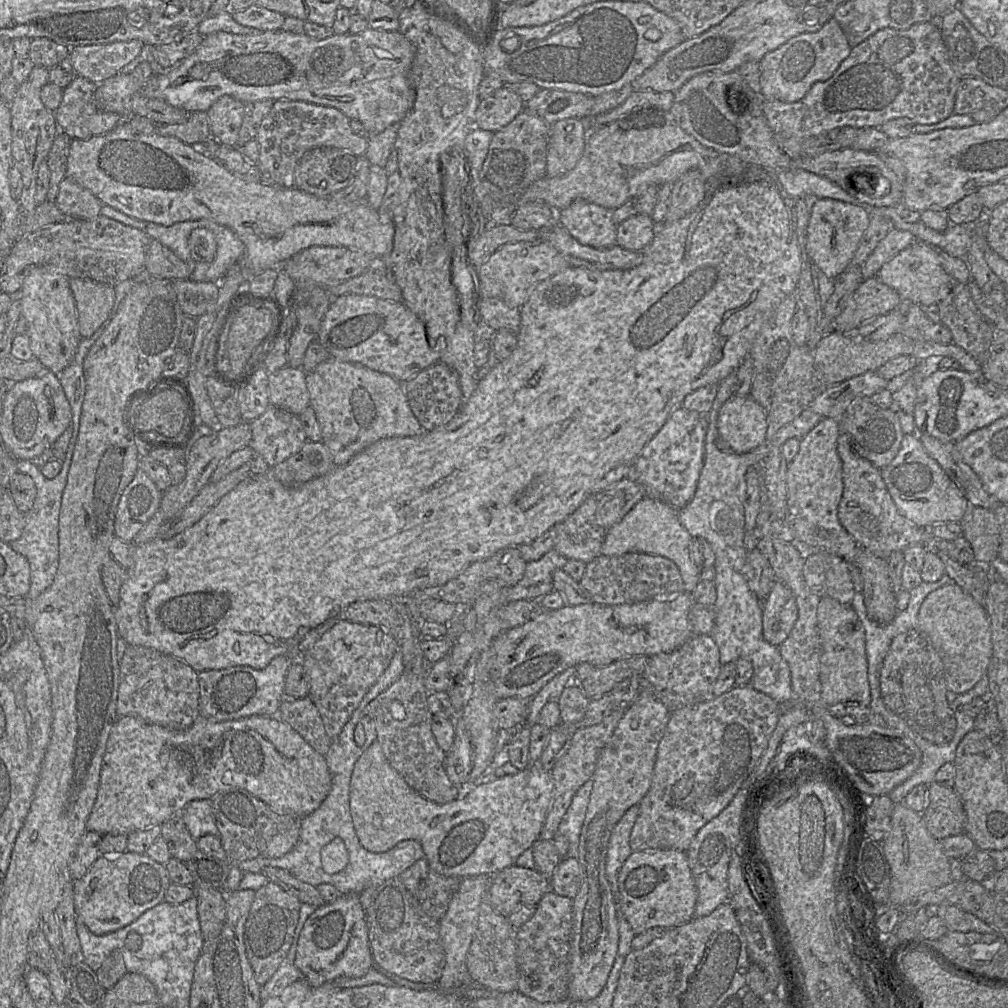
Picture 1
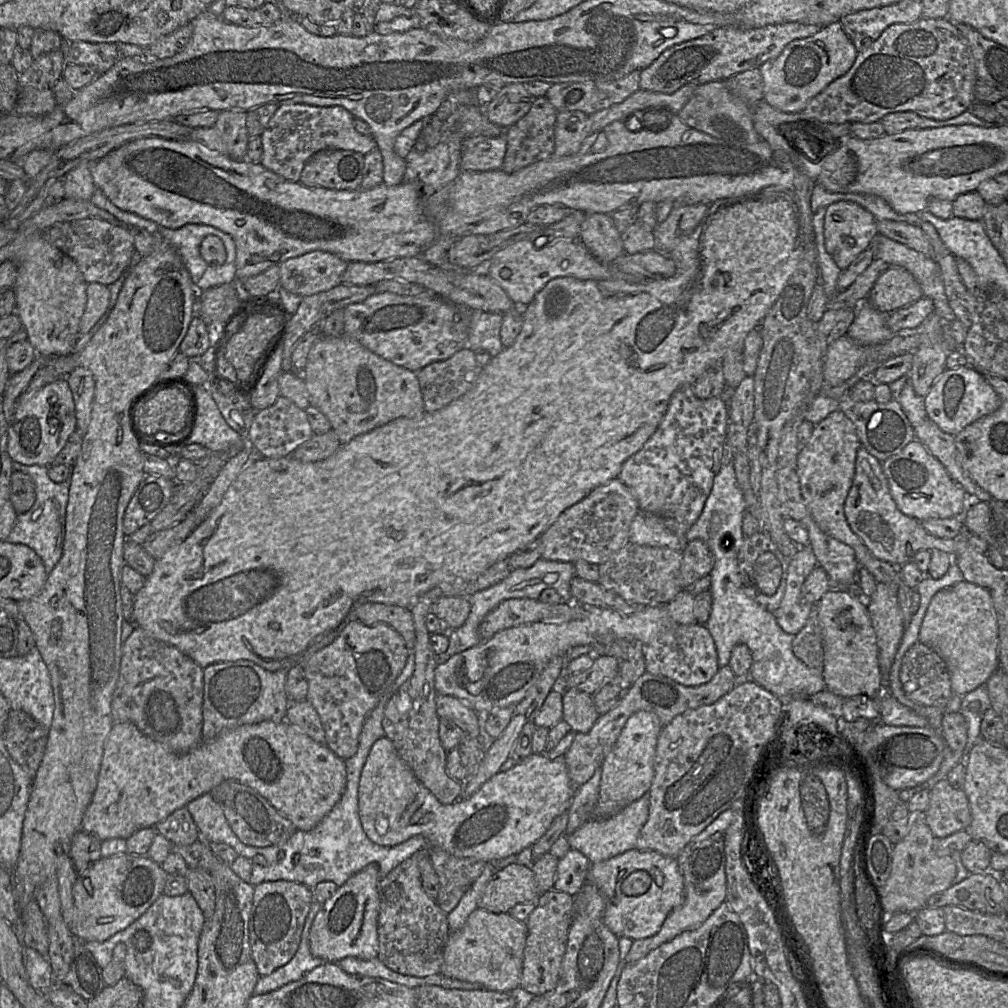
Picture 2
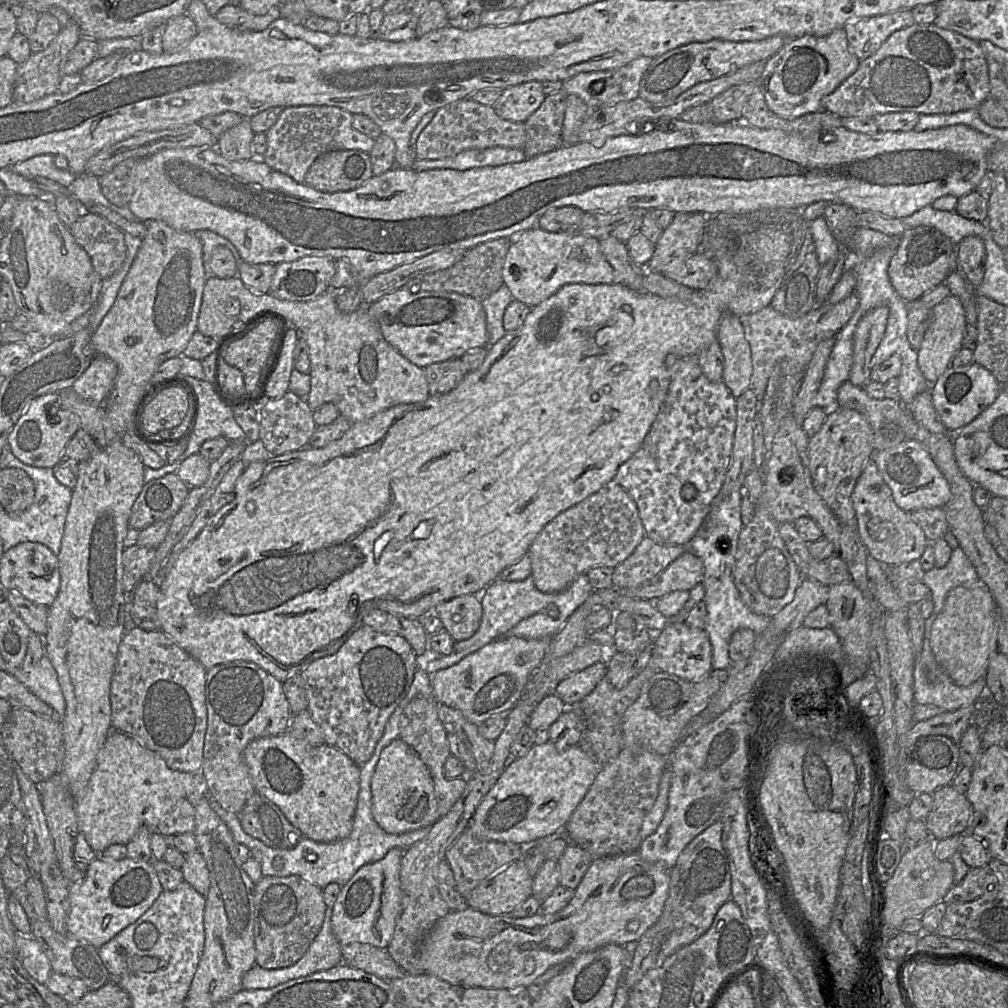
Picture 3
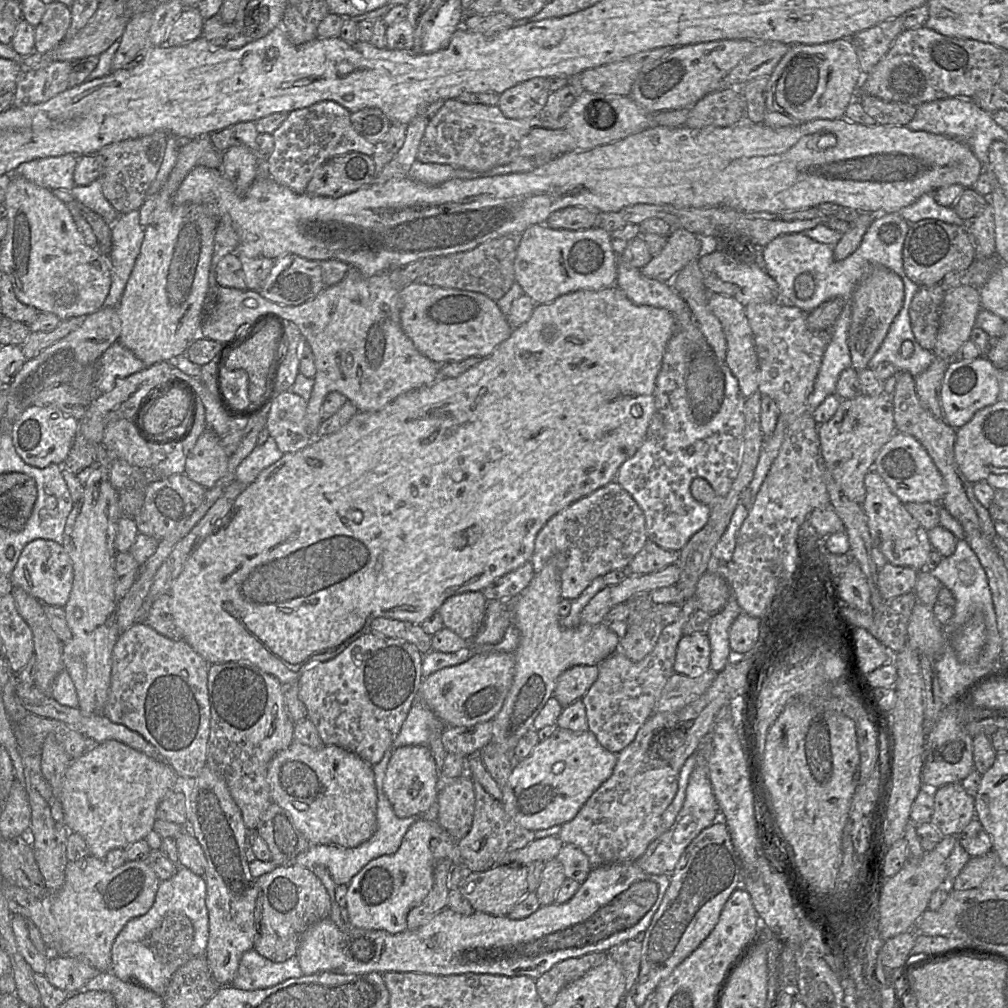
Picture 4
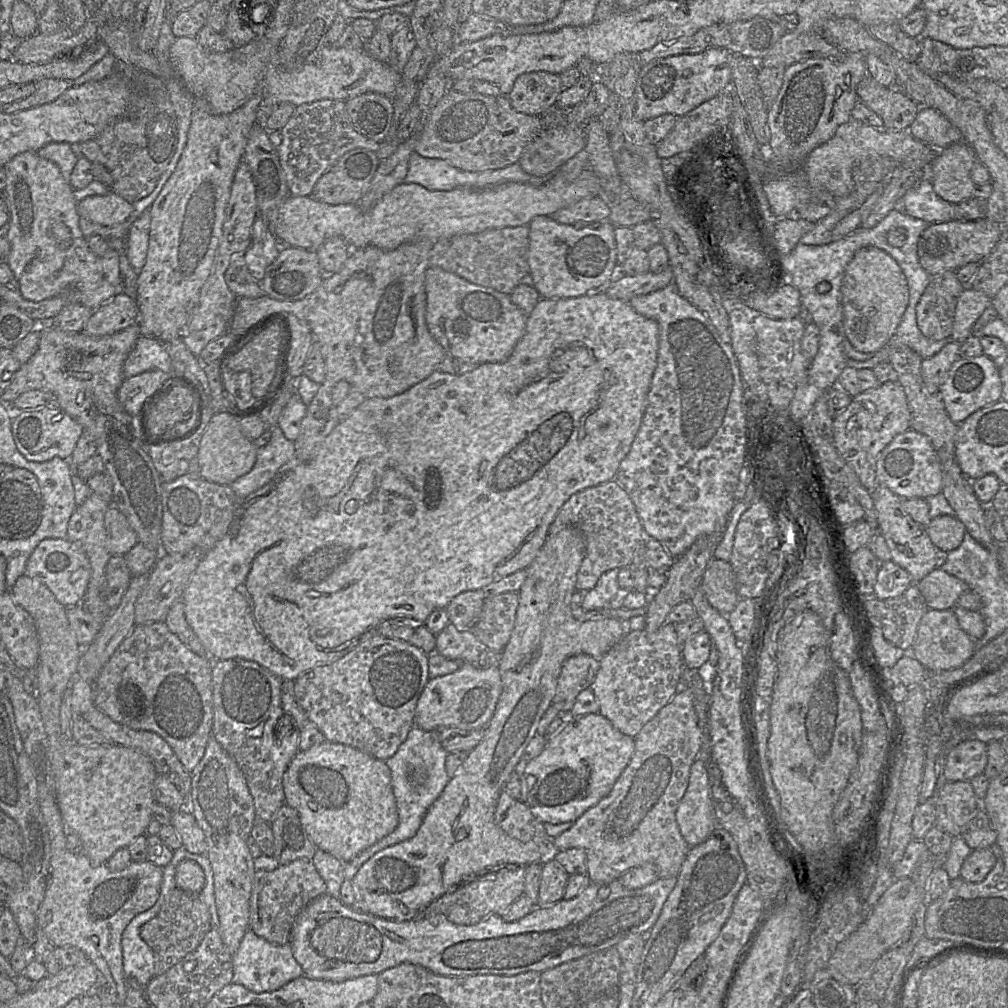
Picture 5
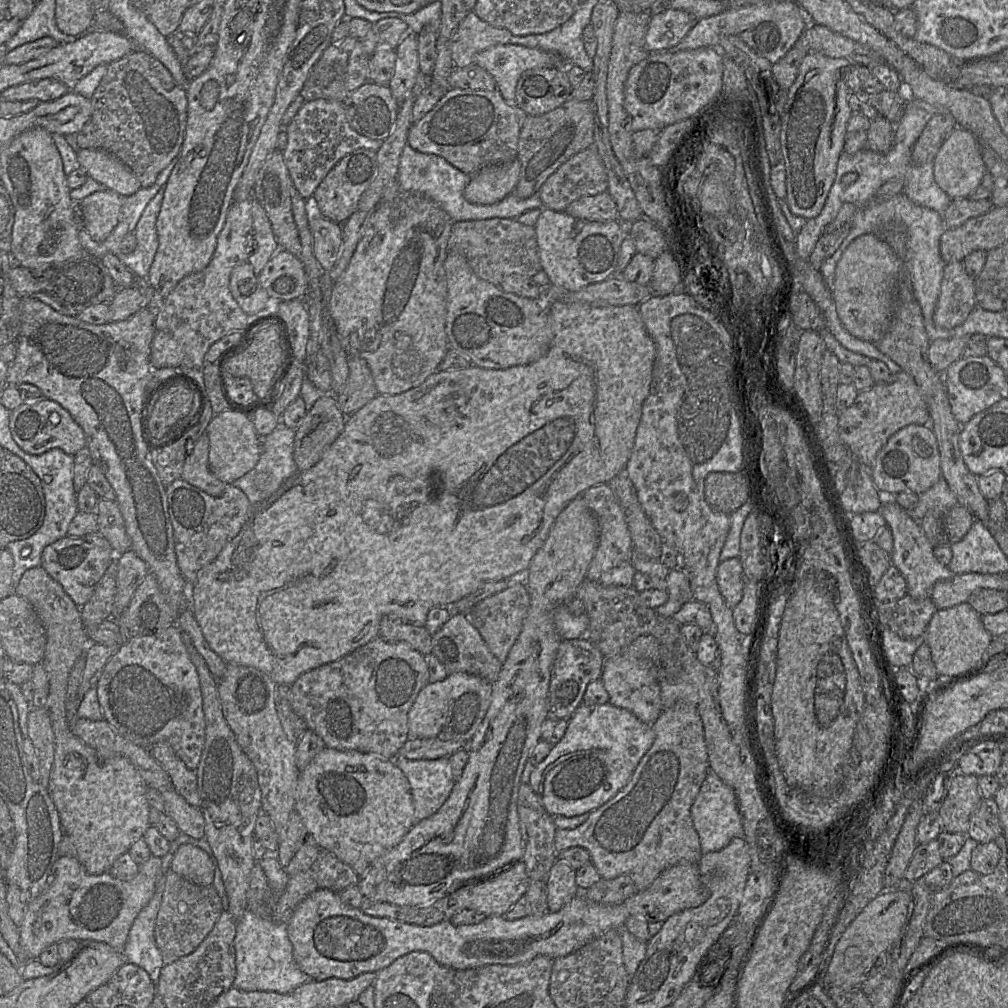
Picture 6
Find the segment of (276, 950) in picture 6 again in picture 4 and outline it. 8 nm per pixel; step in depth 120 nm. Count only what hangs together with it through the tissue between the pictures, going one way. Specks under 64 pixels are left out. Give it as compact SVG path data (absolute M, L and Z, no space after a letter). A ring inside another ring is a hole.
M253 948L243 954L231 985L241 990L253 991L269 988L303 975L297 956L285 962L275 963L261 956Z

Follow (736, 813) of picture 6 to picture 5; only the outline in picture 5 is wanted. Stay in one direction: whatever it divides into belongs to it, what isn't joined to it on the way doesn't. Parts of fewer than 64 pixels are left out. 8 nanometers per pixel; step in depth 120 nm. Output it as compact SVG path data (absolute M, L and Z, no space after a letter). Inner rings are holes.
M697 758L691 766L687 790L676 810L681 835L690 847L703 843L718 827L710 792L709 765Z

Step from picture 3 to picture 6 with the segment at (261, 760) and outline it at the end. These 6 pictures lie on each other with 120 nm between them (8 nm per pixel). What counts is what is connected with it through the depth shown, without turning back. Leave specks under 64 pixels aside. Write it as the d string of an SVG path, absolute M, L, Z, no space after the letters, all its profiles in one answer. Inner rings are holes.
M325 747L299 773L295 810L322 851L335 855L359 876L365 876L376 859L395 846L416 824L410 785L394 760L358 751L338 751Z

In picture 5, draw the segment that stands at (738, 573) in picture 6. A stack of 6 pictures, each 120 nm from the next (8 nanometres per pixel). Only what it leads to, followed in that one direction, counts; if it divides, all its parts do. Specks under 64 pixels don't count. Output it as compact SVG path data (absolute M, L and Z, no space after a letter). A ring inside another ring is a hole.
M712 559L704 572L700 589L710 605L725 616L735 609L740 600L735 573L729 561Z

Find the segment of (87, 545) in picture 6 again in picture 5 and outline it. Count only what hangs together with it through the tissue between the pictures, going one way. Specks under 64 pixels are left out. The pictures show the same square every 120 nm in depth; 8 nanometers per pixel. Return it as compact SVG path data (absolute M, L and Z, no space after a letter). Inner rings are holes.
M44 539L29 556L24 575L46 585L64 607L72 607L81 605L91 575L91 566L79 542L68 539Z

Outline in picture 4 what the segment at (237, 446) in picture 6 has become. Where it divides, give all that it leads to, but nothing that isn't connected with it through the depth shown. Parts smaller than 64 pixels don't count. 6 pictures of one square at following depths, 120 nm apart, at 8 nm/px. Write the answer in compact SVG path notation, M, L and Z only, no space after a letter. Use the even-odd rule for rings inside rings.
M205 429L186 459L184 474L204 488L212 488L216 482L225 475L228 458L229 456L226 455L220 445L220 437L212 430Z

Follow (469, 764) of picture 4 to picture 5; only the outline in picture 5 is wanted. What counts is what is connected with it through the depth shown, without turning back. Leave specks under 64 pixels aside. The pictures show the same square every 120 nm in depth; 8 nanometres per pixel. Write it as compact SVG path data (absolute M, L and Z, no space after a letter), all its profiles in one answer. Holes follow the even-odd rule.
M505 790L500 794L496 810L496 824L509 836L520 842L534 842L539 845L544 864L554 858L553 839L546 833L544 823L537 819L525 802L512 798Z

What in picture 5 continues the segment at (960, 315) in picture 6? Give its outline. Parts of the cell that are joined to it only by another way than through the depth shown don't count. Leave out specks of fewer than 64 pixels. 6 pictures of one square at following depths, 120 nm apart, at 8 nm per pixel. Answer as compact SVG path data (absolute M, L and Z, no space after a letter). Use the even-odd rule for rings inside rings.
M952 270L931 277L916 306L917 325L926 338L950 338L957 301L965 288Z

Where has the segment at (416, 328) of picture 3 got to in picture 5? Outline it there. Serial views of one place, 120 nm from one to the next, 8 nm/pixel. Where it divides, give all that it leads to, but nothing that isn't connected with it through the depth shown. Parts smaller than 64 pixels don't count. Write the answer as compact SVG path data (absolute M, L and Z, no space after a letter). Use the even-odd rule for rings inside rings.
M430 267L425 274L425 292L425 319L430 334L443 347L446 354L463 362L473 365L504 362L524 334L527 315L511 301L509 294L470 283L441 268Z

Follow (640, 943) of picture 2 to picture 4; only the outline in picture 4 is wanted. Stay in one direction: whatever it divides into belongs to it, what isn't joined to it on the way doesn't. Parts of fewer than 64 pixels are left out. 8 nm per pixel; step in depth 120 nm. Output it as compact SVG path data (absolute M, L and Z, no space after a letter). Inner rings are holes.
M722 820L704 829L685 849L664 898L645 931L638 978L628 992L641 1007L657 986L690 956L719 921L731 894L742 885L742 860Z

